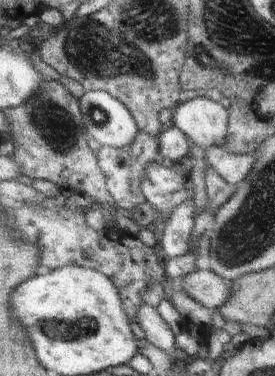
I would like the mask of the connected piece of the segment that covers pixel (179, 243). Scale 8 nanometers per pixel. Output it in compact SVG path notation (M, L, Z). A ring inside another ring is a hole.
M194 199L178 205L163 224L160 253L166 259L189 253L196 207Z

